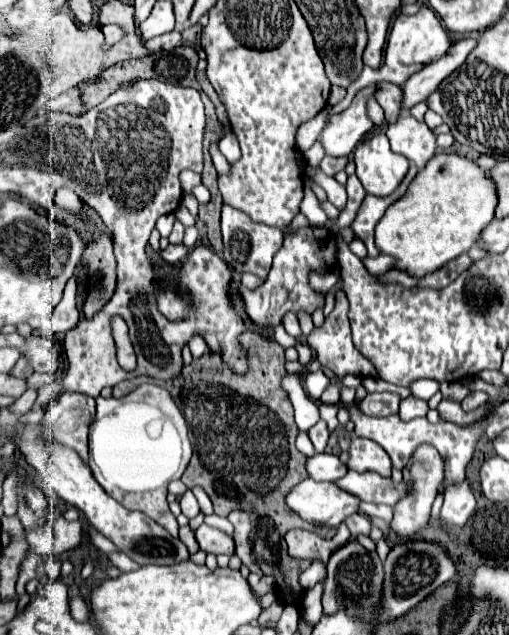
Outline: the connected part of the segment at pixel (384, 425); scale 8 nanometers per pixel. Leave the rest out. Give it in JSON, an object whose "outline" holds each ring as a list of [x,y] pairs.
{"outline":[[[351,406],[349,410],[351,410],[351,420],[355,422],[355,434],[361,436],[361,438],[369,438],[369,440],[377,442],[391,456],[393,466],[397,470],[403,470],[407,466],[411,454],[421,444],[435,446],[437,452],[441,454],[443,462],[445,462],[445,480],[443,480],[443,486],[439,488],[439,492],[445,492],[445,488],[451,482],[463,482],[465,480],[465,466],[471,462],[473,452],[475,452],[475,444],[489,424],[487,420],[477,422],[473,426],[457,426],[457,424],[451,424],[451,422],[431,424],[431,422],[427,422],[427,418],[415,418],[415,420],[409,420],[409,422],[403,422],[397,414],[387,416],[387,418],[373,418],[373,416],[361,414],[355,406]]]}

